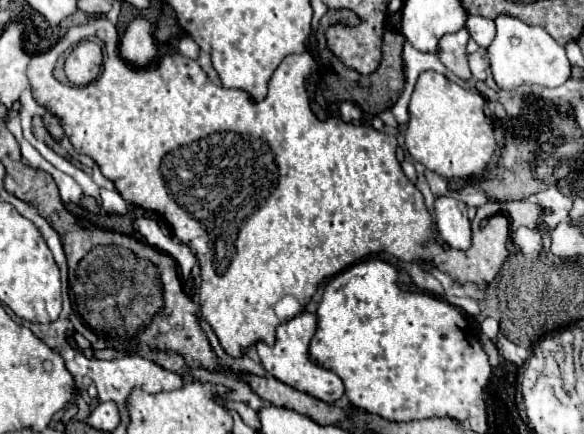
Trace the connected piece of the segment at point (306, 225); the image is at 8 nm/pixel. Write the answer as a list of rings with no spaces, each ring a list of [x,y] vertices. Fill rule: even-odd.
[[[96,17],[92,19],[90,23],[86,25],[78,25],[78,27],[70,27],[68,33],[46,53],[40,53],[40,55],[34,55],[30,59],[28,65],[28,80],[32,90],[32,97],[38,105],[42,105],[46,111],[50,111],[62,125],[66,137],[70,139],[72,147],[78,151],[78,153],[84,153],[88,157],[92,157],[96,161],[96,165],[100,167],[102,175],[106,179],[110,179],[118,193],[122,195],[124,201],[136,205],[136,207],[142,207],[142,209],[148,209],[148,211],[156,211],[160,215],[166,217],[166,221],[172,225],[174,229],[174,235],[186,243],[192,253],[198,257],[198,263],[200,263],[200,275],[202,275],[202,283],[200,283],[200,313],[202,313],[202,319],[214,329],[222,349],[230,355],[230,357],[242,357],[246,353],[246,349],[250,345],[256,345],[256,343],[266,343],[266,345],[274,345],[274,335],[276,335],[276,327],[280,325],[280,319],[274,315],[274,305],[286,297],[286,295],[292,295],[300,301],[302,309],[310,303],[310,297],[316,293],[318,285],[326,279],[326,277],[332,277],[336,273],[340,273],[342,269],[358,263],[360,259],[372,255],[372,253],[380,253],[380,251],[386,251],[402,261],[416,261],[416,259],[424,259],[424,261],[432,261],[434,259],[434,265],[448,273],[454,281],[458,283],[490,283],[496,273],[500,271],[502,267],[502,261],[498,265],[490,265],[486,261],[486,239],[480,235],[480,223],[484,219],[488,219],[490,215],[498,215],[502,213],[510,225],[514,225],[514,229],[518,227],[536,227],[540,223],[540,215],[544,213],[550,213],[550,209],[544,209],[540,211],[540,207],[528,199],[524,201],[494,201],[490,199],[486,205],[478,207],[478,213],[474,217],[474,239],[472,239],[472,247],[466,251],[466,253],[458,253],[456,249],[446,249],[442,243],[434,243],[434,247],[430,245],[428,237],[430,237],[430,217],[428,217],[428,209],[424,205],[424,199],[422,199],[422,193],[416,189],[416,185],[412,185],[406,175],[402,173],[402,167],[396,159],[396,137],[392,135],[384,135],[372,127],[362,127],[362,125],[346,125],[340,117],[332,117],[328,121],[318,121],[316,115],[312,113],[309,103],[309,97],[304,87],[304,79],[309,77],[311,74],[316,72],[317,65],[315,59],[310,53],[300,53],[300,55],[288,55],[282,59],[282,63],[278,65],[278,69],[274,71],[272,75],[272,81],[270,81],[270,91],[268,91],[268,97],[260,103],[254,103],[248,93],[242,93],[240,89],[224,89],[224,87],[216,87],[214,83],[208,81],[208,75],[206,71],[198,65],[198,61],[194,59],[188,59],[180,53],[174,53],[174,55],[162,55],[162,59],[148,67],[148,69],[134,69],[130,63],[126,63],[120,55],[118,55],[118,43],[120,37],[118,37],[118,31],[116,27],[106,19],[106,17]],[[76,35],[94,35],[98,37],[102,43],[104,43],[104,63],[102,63],[102,75],[98,77],[98,81],[90,83],[90,85],[84,85],[84,87],[74,87],[74,85],[62,85],[60,81],[54,79],[52,71],[54,71],[54,65],[60,55],[62,55],[70,47],[76,45]]]

